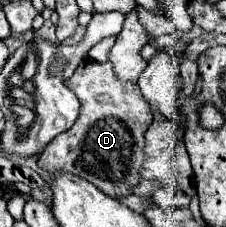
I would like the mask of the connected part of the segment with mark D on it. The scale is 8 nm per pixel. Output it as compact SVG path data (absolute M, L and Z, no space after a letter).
M84 60L76 72L66 80L66 86L76 94L80 100L80 114L74 126L62 134L58 134L42 152L38 158L38 166L48 172L70 172L78 178L84 178L92 182L96 188L100 188L108 196L124 196L130 194L132 188L140 182L140 168L144 162L144 132L152 124L152 114L148 110L148 104L144 102L138 86L134 82L122 82L116 78L110 62L94 62Z

